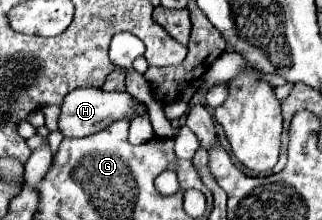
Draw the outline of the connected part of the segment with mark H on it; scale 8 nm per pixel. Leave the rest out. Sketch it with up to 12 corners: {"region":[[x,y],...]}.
{"region":[[74,89],[60,109],[64,137],[86,137],[146,113],[130,93]]}

